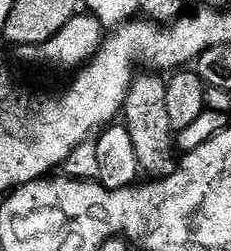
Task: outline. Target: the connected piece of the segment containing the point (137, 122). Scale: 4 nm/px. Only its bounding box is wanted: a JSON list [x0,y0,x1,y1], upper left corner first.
[122,73,176,177]

